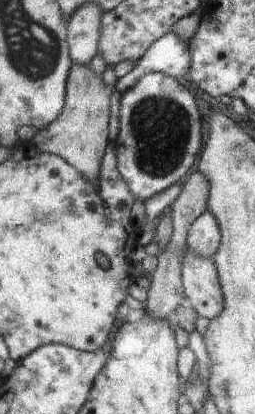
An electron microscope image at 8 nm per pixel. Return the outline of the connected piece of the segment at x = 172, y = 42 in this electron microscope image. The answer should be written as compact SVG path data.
M171 32L155 42L147 53L136 61L131 71L119 77L114 84L114 89L124 94L140 79L155 72L179 79L189 73L191 62L188 42L181 42L181 39Z

